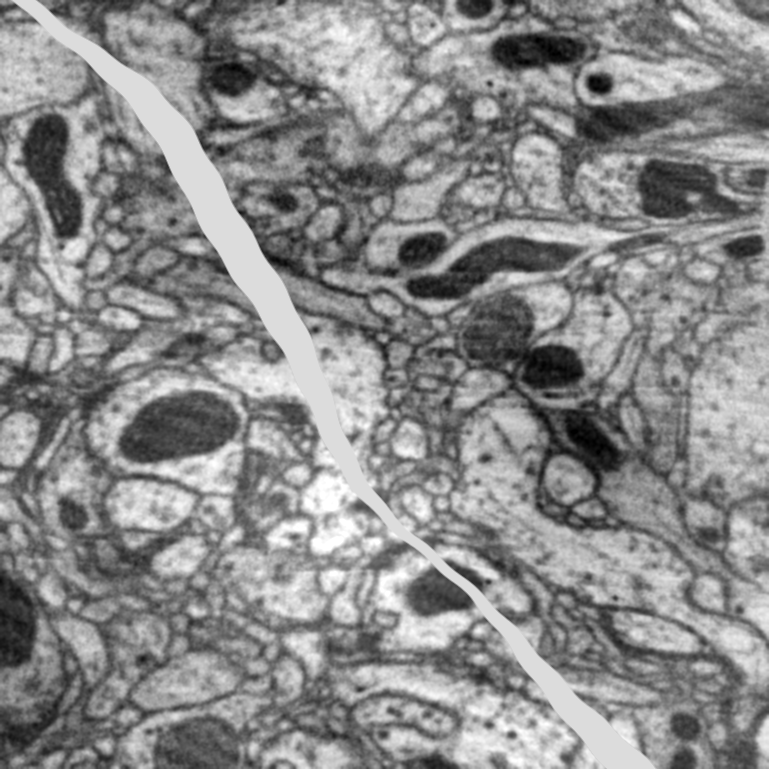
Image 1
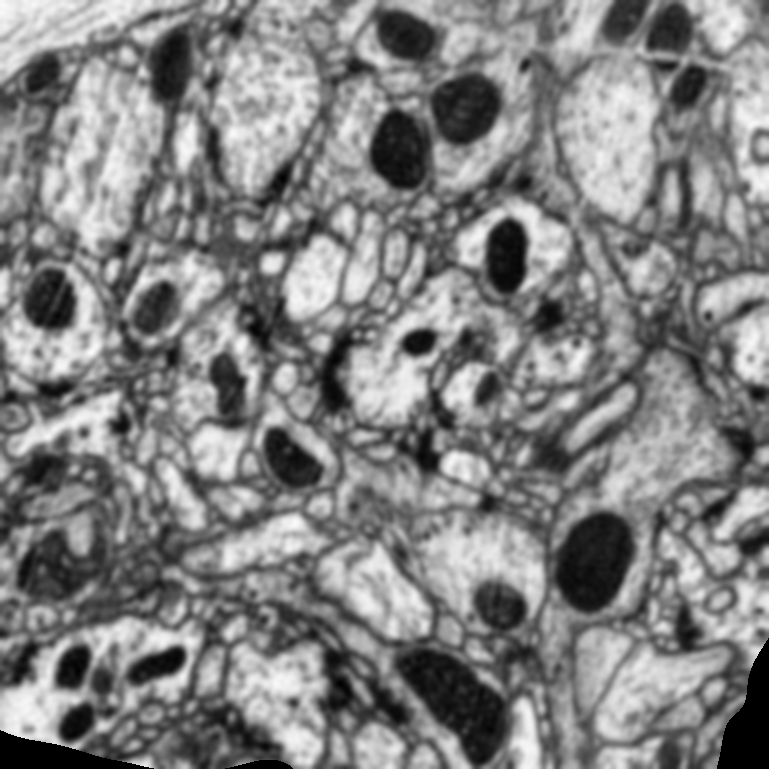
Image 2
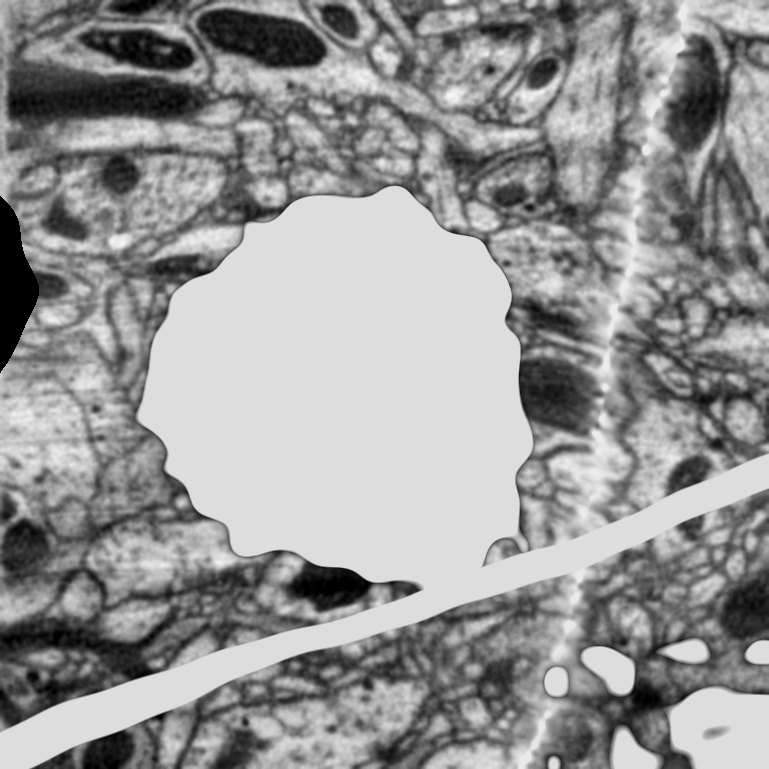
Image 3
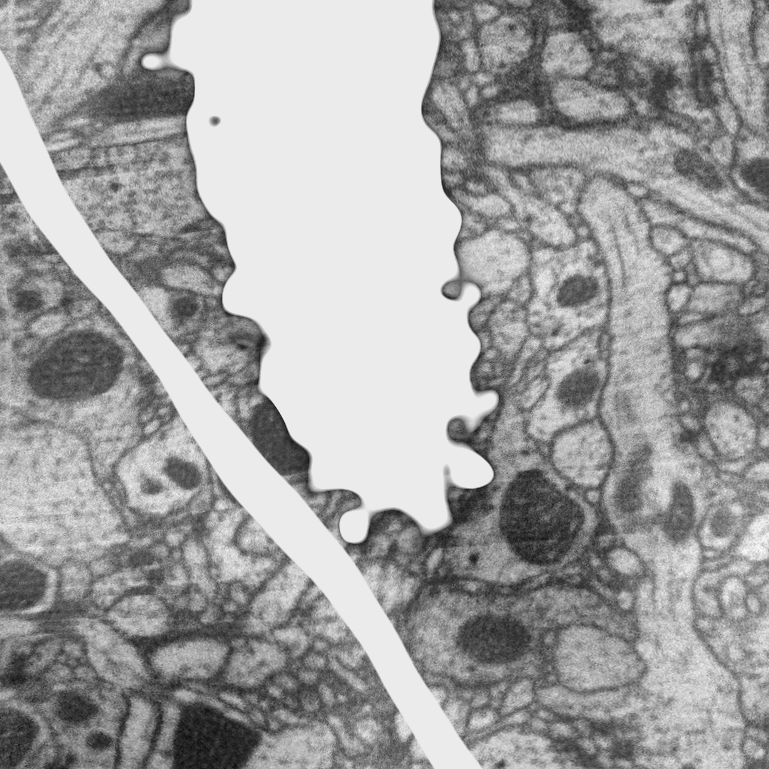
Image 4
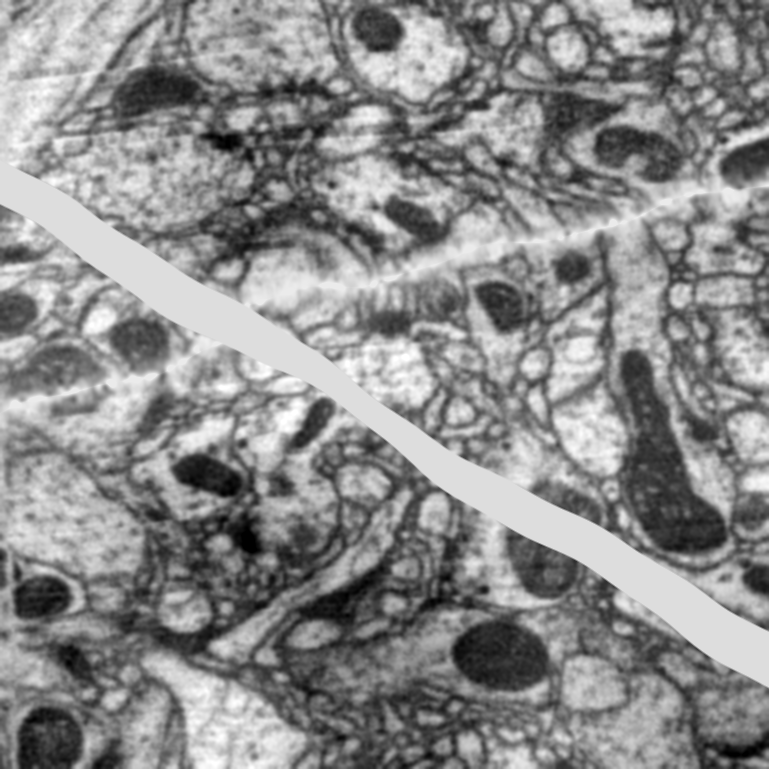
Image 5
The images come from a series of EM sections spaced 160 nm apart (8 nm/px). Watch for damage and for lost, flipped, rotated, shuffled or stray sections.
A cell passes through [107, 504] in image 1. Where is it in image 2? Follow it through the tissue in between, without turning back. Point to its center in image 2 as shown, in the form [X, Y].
[366, 583]

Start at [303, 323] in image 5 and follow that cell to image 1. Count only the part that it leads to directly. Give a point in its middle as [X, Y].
[563, 368]

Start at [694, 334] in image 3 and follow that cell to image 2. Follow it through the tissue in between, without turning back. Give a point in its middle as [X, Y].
[53, 710]

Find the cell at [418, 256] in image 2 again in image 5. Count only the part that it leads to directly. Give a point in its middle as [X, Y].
[291, 384]

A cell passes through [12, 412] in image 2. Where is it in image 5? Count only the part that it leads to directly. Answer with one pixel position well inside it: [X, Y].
[527, 61]

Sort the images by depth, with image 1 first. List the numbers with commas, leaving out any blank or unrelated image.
1, 3, 4, 5, 2

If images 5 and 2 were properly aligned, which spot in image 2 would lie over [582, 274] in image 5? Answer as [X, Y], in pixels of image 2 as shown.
[236, 519]

